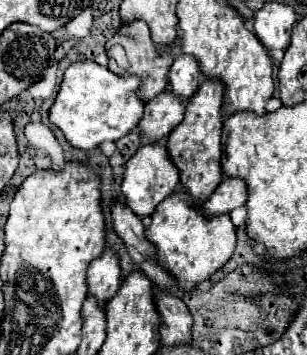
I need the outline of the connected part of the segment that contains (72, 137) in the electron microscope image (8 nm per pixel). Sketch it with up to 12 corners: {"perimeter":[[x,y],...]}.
{"perimeter":[[74,62],[50,108],[74,148],[132,132],[140,78]]}

